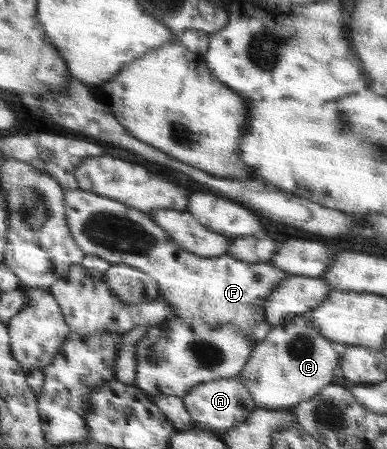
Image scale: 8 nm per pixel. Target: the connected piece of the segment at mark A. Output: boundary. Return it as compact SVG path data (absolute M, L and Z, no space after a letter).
M239 378L207 381L196 385L184 395L184 406L192 416L192 423L196 429L207 432L221 433L227 429L235 428L246 421L246 417L254 411L256 405L248 388Z

